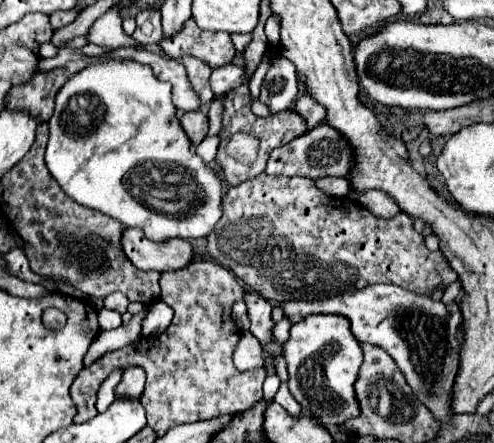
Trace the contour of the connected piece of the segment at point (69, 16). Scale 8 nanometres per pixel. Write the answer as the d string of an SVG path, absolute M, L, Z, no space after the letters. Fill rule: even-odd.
M76 4L76 8L70 8L68 12L54 12L54 14L50 16L50 24L52 24L52 28L54 28L54 30L64 28L66 24L70 24L70 22L78 16L78 12L80 12L80 4Z

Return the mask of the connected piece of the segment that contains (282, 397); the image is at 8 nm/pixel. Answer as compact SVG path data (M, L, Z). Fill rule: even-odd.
M282 382L282 386L278 388L278 392L276 392L276 396L274 396L274 402L278 402L278 404L282 404L292 416L300 416L302 414L302 408L300 408L300 404L296 404L296 400L292 398L292 394L288 392L288 386L286 386L286 382Z

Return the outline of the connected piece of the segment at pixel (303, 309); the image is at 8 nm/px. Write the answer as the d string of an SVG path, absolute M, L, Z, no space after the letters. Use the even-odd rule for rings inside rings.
M368 284L354 292L344 292L340 296L324 298L324 300L290 300L284 304L284 314L290 322L300 322L310 314L342 314L352 322L352 334L360 342L368 342L380 348L386 348L386 352L392 356L392 360L398 364L402 374L406 376L406 382L414 390L414 394L432 410L432 414L440 422L450 420L450 400L452 400L452 384L458 374L458 358L460 358L460 346L462 346L462 332L460 322L462 314L458 304L444 304L434 302L430 296L420 296L418 292L404 290L396 284Z

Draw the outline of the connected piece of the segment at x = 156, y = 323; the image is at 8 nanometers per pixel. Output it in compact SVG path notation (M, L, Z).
M162 300L154 302L150 312L148 312L148 316L142 322L142 334L144 336L158 336L158 334L162 334L168 328L168 324L172 322L172 314L174 314L172 308L168 304L164 304Z

